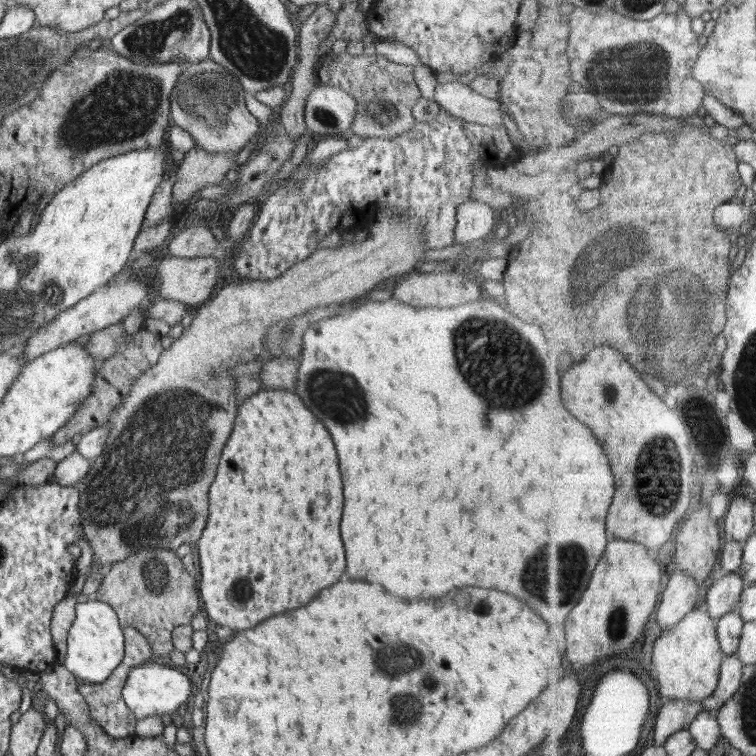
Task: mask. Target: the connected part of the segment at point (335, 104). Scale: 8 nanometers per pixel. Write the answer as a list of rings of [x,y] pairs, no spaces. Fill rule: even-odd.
[[[319,83],[310,91],[304,105],[304,122],[310,134],[349,135],[357,102],[339,87]]]

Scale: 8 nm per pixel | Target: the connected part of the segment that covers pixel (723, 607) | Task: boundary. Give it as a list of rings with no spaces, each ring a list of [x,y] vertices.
[[[730,572],[713,583],[707,593],[706,608],[717,620],[726,617],[741,606],[748,585],[741,572]]]

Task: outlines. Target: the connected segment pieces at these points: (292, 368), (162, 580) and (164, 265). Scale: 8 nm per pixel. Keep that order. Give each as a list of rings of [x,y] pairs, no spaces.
[[[281,354],[279,357],[266,361],[260,369],[260,382],[266,389],[292,388],[298,375],[300,358],[294,359]]]
[[[162,548],[136,550],[128,559],[109,566],[95,594],[96,600],[113,608],[122,628],[134,627],[146,637],[157,660],[166,659],[174,650],[172,630],[176,626],[190,625],[202,606],[192,574],[174,551]]]
[[[166,257],[157,268],[160,278],[159,298],[178,301],[187,306],[204,304],[220,275],[220,260],[204,257]]]

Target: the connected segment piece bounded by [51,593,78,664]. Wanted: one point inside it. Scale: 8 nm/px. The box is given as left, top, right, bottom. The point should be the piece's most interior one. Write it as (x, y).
(64, 612)

